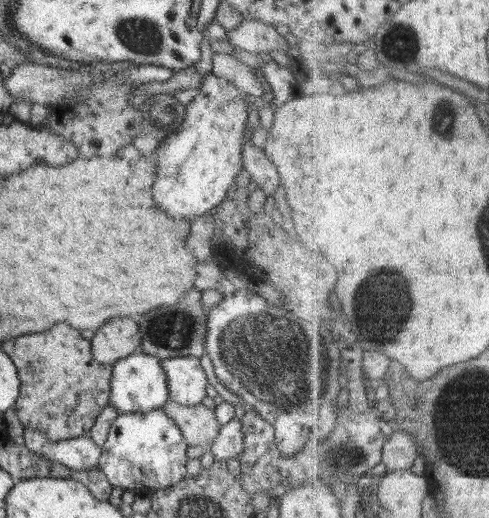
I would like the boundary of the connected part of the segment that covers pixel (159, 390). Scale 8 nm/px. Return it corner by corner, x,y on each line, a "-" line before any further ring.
138,350
131,356
118,360
112,366
109,404
114,406
119,414
152,412
152,410
162,409
169,401
164,368
158,358

